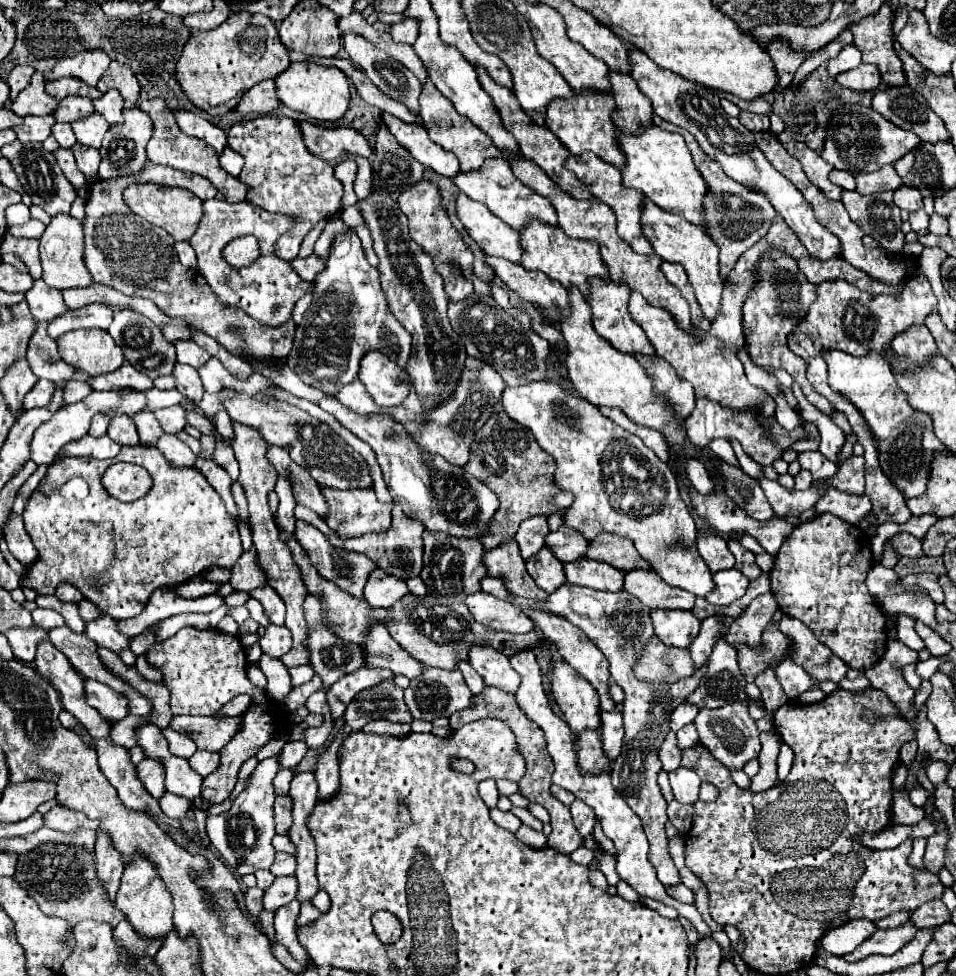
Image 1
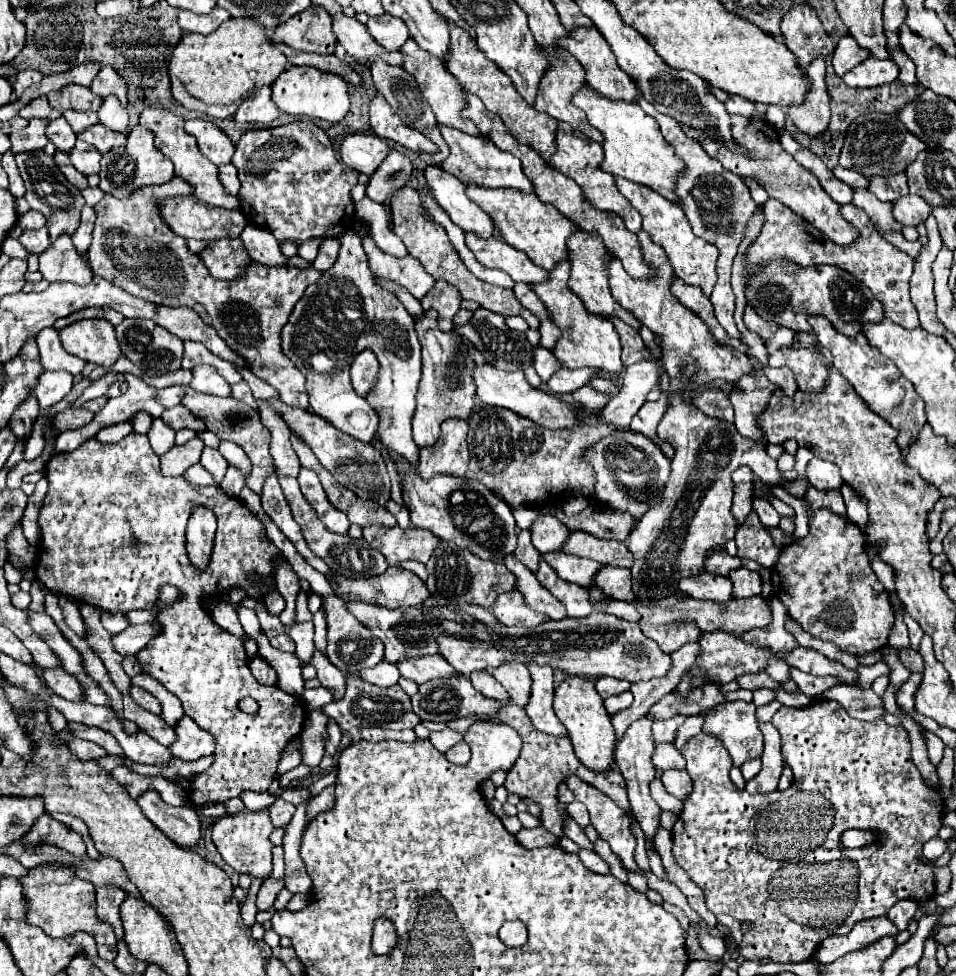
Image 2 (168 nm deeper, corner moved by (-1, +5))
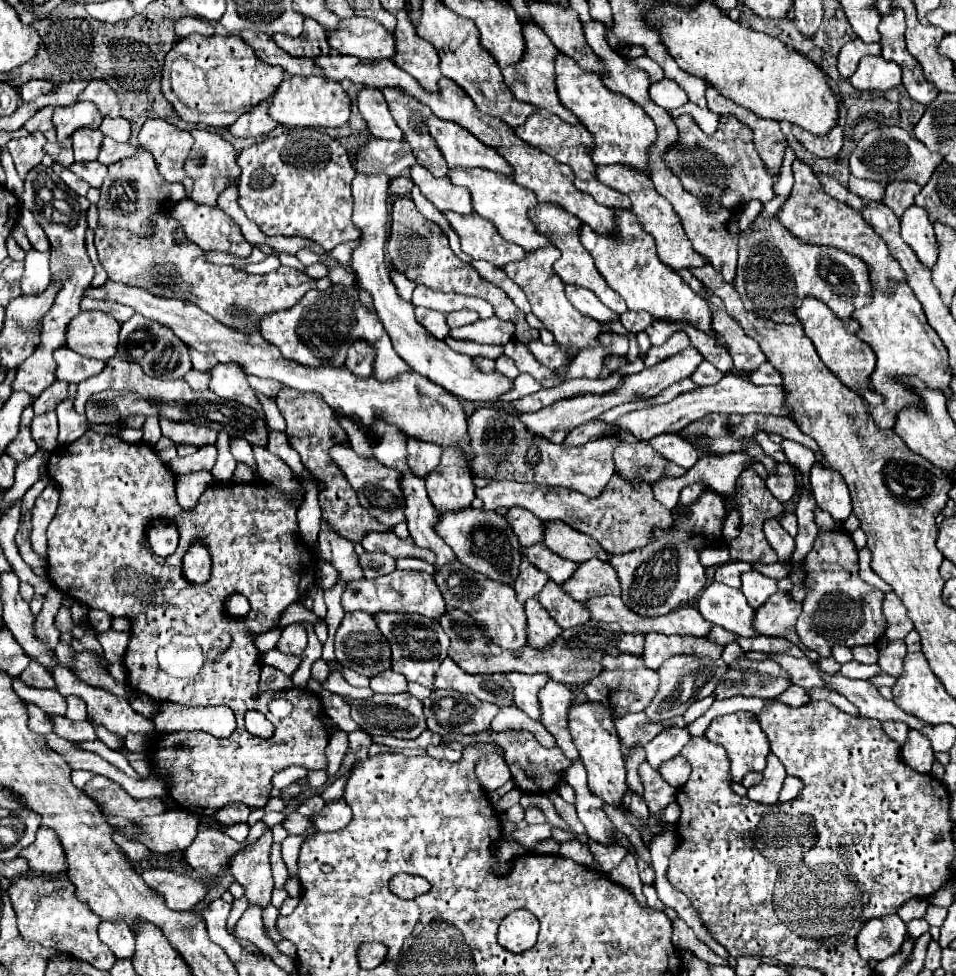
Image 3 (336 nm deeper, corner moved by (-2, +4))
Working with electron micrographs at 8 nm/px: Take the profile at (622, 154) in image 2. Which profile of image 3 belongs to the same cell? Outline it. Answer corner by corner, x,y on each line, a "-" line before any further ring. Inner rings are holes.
563,53
555,57
555,85
561,105
569,109
595,139
591,151
591,159
595,165
623,163
649,175
647,147
655,141
655,125
639,105
635,105
625,95
613,93
607,87
603,87
603,81
597,73
579,67
579,63
573,57

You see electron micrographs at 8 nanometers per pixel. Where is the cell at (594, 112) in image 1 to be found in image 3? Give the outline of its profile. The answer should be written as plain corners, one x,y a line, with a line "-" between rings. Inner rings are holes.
531,19
521,21
521,25
523,25
523,39
525,39
525,53
523,53
523,57
521,57
517,63
513,63
513,65
509,65
509,67
503,69
505,83
509,85
511,93
513,93
519,101
531,103
531,105
535,105
537,109
547,109
547,111
555,113
557,117
561,117
563,121
579,123
579,119
571,117
571,113
569,113
569,111
559,103
559,99
557,99
555,75
553,75
553,73
555,73
555,71
553,71
553,67
555,67
555,55
559,53
557,47
551,43
551,39
549,39

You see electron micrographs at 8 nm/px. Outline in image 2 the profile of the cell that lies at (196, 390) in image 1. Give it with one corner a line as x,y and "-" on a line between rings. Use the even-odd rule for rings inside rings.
196,366
192,370
190,388
212,396
230,396
230,384
212,366

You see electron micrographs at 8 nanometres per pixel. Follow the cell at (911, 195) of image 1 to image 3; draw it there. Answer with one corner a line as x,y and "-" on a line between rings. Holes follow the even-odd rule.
913,205
907,209
907,213
901,219
901,237
915,251
917,259
927,269
933,269
933,265
937,263
939,251
935,249
933,225
929,223
927,213
921,207

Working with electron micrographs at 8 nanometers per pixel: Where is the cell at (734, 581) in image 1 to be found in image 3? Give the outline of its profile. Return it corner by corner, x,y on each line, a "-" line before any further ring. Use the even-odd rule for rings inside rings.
747,571
741,575
741,581
743,581
743,595
747,597
747,601
751,603
753,609
759,609
771,595
775,595
779,589
777,589
777,579
771,579
771,577
765,577
757,571

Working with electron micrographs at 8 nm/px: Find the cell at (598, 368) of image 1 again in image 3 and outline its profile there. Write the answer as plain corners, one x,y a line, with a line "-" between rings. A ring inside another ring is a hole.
547,245
547,247
541,247
541,249
535,249
535,251
527,253
523,261
507,263
507,267
501,267
501,269
505,271
505,275
507,275
513,283
517,283
517,285
525,291
525,295
527,295
527,299
529,299
529,303
531,303
531,313
543,323
545,329
549,329
549,331
555,335
555,341
557,341
559,345
565,345
565,347
569,345
569,347
583,349
583,347
587,347
589,343
595,343
597,335
601,335
603,329
601,329
601,325
599,325
595,319
591,319
591,317
579,313
579,311
567,301
565,289
563,289
565,285
563,285
563,281
553,273
553,263
555,263
557,259
559,259
559,249
553,247
553,245

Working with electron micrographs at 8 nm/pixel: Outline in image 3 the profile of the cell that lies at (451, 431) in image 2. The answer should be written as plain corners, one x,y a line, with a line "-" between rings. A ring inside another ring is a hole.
445,451
439,469
427,477
427,491
437,513
455,513
471,507
475,499
475,487
467,463
459,451

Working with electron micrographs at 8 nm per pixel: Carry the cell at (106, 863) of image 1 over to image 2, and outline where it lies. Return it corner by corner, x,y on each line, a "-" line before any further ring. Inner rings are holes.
106,884
106,886
96,888
98,916
114,926
116,938
122,938
124,936
122,920
120,920
120,912
118,912
118,906
122,904
124,896
126,896
126,892
122,888
118,888
118,886
112,886
112,884

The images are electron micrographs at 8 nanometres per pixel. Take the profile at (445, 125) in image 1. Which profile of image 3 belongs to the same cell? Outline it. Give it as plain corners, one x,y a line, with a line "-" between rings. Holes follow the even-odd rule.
405,9
397,13
395,49
397,51
395,51
393,61
403,71
413,75
423,89
437,91
437,81
441,79
439,55
431,43
427,43
415,33
415,27

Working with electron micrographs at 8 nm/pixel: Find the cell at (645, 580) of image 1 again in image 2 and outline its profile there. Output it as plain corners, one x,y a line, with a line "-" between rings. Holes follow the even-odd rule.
604,566
594,578
594,584
602,588
604,594
624,600
624,602
634,602
634,592
632,592
632,574
630,568
620,568
620,566

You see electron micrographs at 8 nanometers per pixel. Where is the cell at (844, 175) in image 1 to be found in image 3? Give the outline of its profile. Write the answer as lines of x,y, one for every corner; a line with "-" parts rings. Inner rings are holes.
851,177
849,179
849,191
853,191
855,195
859,195
865,203
871,203
871,201
879,203
885,197
885,187
881,183
867,181
867,179
855,179
855,177

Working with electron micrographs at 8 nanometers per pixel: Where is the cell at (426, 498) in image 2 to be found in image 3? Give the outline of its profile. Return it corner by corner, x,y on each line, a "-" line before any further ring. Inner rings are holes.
471,507
471,511
459,511
459,515
441,515
435,531
453,549
457,559
463,565
471,567
475,573
481,573
487,579
503,583
513,583
517,579
521,563
519,541
515,539
515,535
511,535
507,521
497,513

